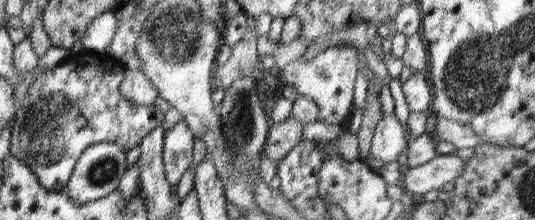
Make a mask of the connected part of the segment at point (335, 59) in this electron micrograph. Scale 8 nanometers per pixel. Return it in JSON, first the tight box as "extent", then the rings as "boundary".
{"extent":[279,45,359,128],"boundary":[[[335,45],[329,47],[327,50],[319,52],[315,57],[305,61],[303,56],[297,61],[292,61],[279,73],[283,83],[290,85],[299,95],[310,98],[319,109],[318,121],[323,124],[345,124],[348,128],[348,120],[352,113],[353,103],[353,90],[355,86],[355,76],[358,73],[358,59],[359,50],[349,45]]]}

